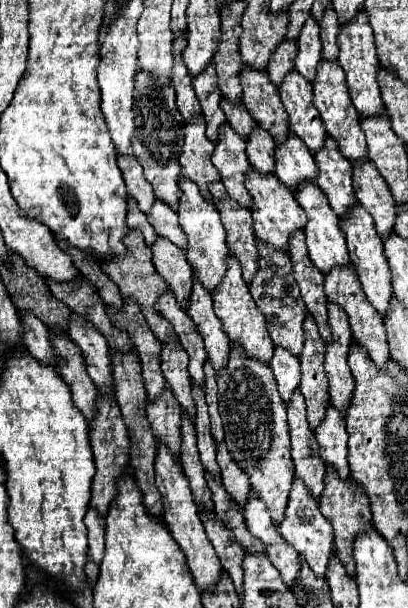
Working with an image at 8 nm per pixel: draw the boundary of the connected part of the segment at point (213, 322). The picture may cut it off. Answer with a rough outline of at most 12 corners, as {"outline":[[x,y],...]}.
{"outline":[[194,280],[188,314],[204,338],[210,364],[224,372],[230,342],[212,294]]}

